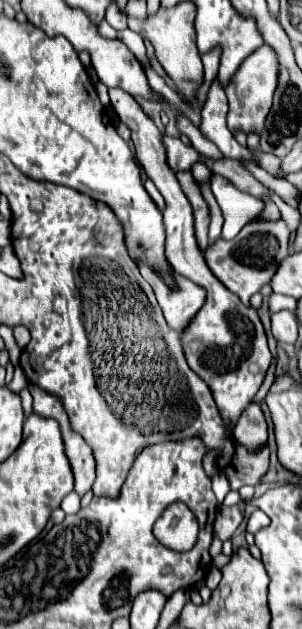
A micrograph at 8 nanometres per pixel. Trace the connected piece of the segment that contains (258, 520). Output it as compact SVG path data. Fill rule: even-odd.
M256 509L256 511L250 515L250 519L248 519L248 533L256 535L262 527L268 527L268 525L270 525L270 517L268 517L264 511Z

